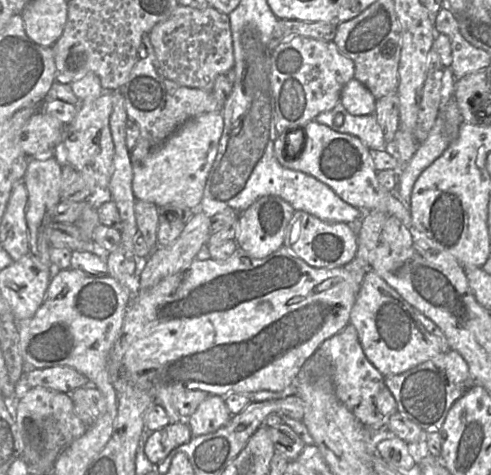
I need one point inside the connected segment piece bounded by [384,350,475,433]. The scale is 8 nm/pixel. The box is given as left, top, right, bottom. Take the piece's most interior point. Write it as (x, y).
(424, 394)

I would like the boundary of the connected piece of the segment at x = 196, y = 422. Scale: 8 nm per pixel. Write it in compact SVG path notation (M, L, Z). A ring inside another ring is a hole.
M210 394L185 421L193 436L199 436L217 431L225 426L232 416L224 398Z

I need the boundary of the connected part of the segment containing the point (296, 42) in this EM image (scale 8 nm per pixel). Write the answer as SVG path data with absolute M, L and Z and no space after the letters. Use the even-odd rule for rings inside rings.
M294 36L289 40L279 44L273 51L270 52L270 69L269 69L269 86L274 108L274 126L277 133L282 133L284 131L288 135L294 130L298 129L300 130L299 133L303 134L301 131L303 126L305 126L310 121L314 121L318 114L328 112L332 110L337 104L340 103L341 91L347 82L354 79L354 72L355 72L354 62L350 58L341 54L336 44L334 44L334 42L320 41L303 36Z

